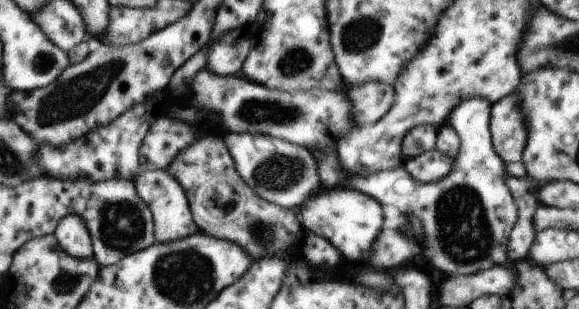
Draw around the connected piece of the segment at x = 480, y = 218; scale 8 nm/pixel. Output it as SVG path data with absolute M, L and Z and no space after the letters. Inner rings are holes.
M469 98L453 108L449 124L461 138L461 150L453 158L451 172L441 181L418 182L408 175L403 166L387 172L366 173L363 178L349 177L340 170L335 151L325 155L313 153L320 180L325 187L357 188L379 200L380 206L395 206L405 218L409 218L415 231L422 231L426 245L424 252L429 258L430 268L437 270L443 278L475 275L491 266L508 265L507 244L517 220L517 206L505 184L505 162L491 146L489 114L491 102L485 98Z

